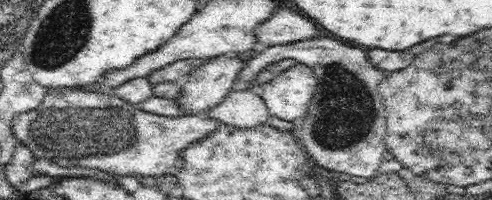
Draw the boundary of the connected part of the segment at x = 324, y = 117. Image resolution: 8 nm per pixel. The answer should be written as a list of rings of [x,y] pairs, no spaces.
[[[315,38],[268,47],[257,57],[246,58],[244,68],[238,74],[236,88],[247,88],[258,78],[259,72],[267,69],[274,62],[284,59],[292,59],[311,68],[315,79],[317,79],[317,90],[312,96],[308,112],[305,118],[298,122],[294,131],[311,162],[317,163],[325,170],[333,171],[335,174],[349,174],[353,179],[360,181],[377,175],[377,169],[384,161],[383,156],[386,152],[384,140],[385,132],[387,132],[387,120],[380,85],[386,78],[387,73],[372,66],[368,52],[361,50],[361,48],[351,48],[347,44],[335,42],[333,38]]]

